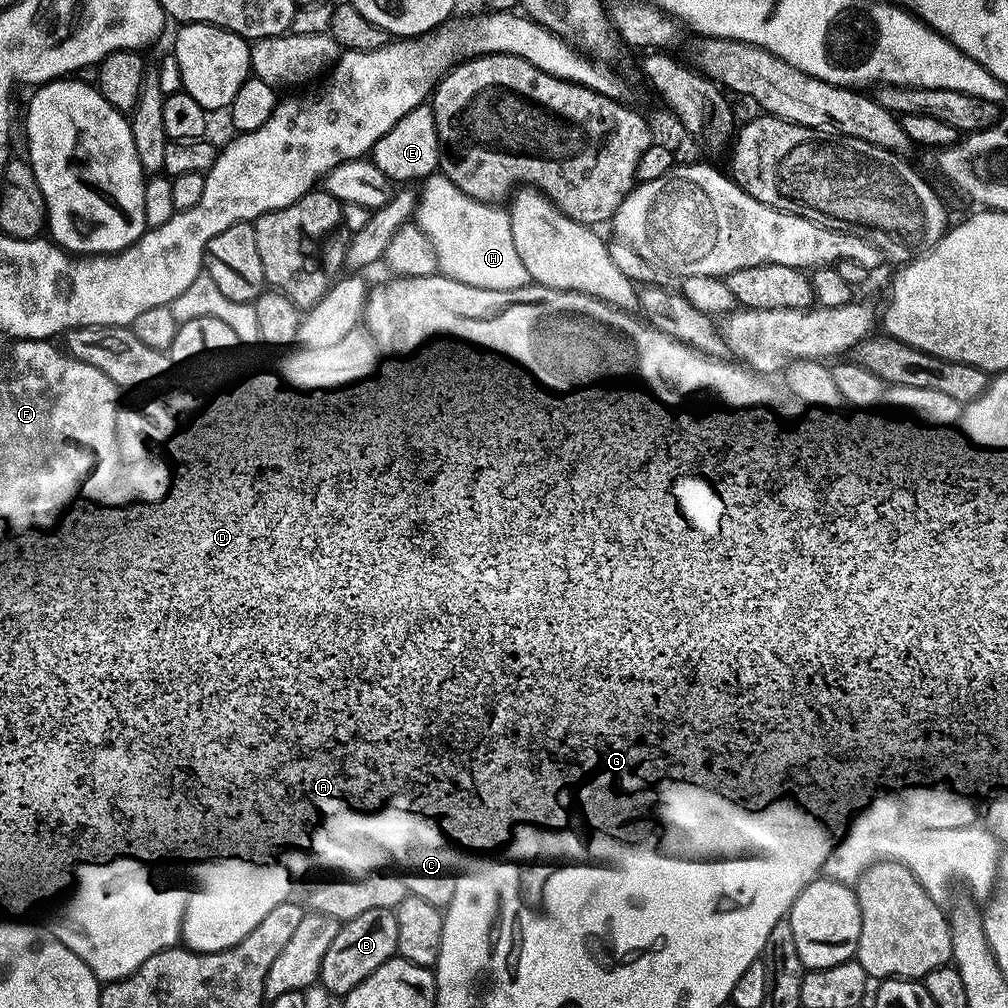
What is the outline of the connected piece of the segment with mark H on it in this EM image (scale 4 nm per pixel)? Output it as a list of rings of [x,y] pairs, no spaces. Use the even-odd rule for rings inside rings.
[[[440,172],[428,177],[422,188],[425,191],[421,191],[414,220],[428,235],[435,253],[438,254],[441,275],[482,290],[518,290],[524,289],[528,283],[531,283],[529,271],[523,265],[522,256],[518,253],[518,246],[514,241],[511,215],[503,207],[472,199],[458,190],[448,176]]]

